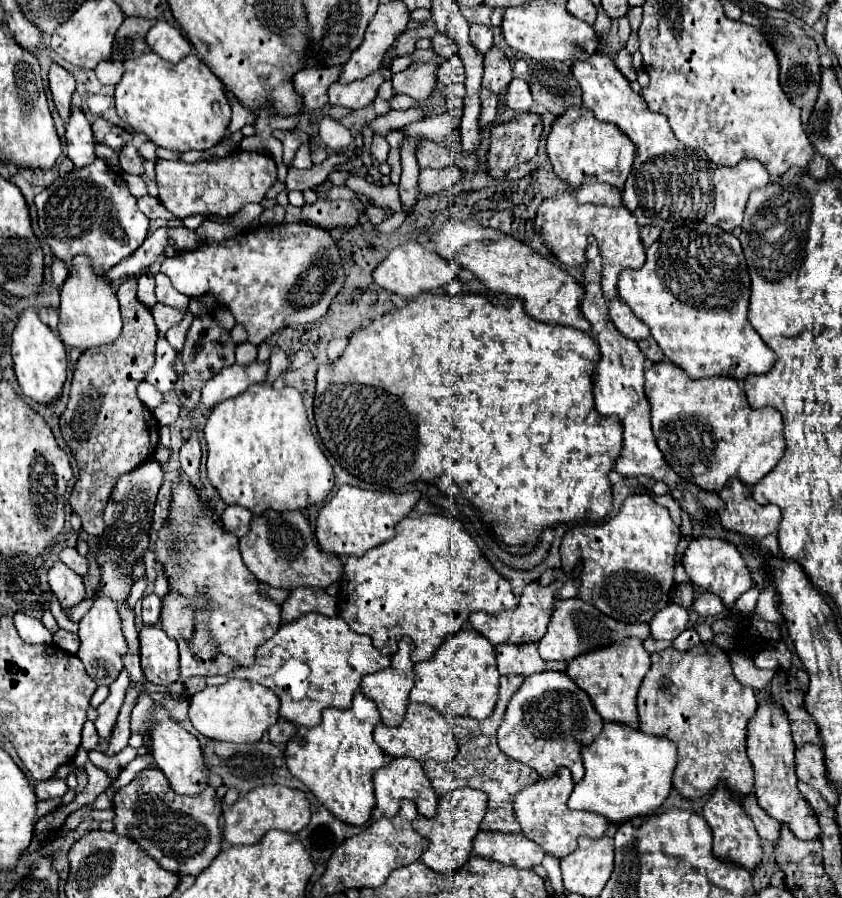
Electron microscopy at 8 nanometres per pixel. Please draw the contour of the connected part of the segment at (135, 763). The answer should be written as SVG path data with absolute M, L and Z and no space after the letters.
M151 753L143 756L137 756L120 773L119 777L110 785L115 791L129 784L142 770L150 767L154 762Z

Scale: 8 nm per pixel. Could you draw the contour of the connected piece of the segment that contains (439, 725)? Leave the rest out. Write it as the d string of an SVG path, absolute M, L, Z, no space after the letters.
M416 702L408 704L408 712L400 726L378 724L374 728L374 742L390 756L410 756L416 758L418 762L424 762L428 758L444 762L444 760L452 760L452 756L456 756L458 752L458 746L450 732L450 720L436 708Z

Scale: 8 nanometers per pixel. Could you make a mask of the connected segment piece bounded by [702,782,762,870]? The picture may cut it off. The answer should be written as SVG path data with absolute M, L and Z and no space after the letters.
M720 782L712 796L708 798L708 802L704 804L704 810L702 810L702 816L706 818L708 826L712 828L712 834L714 834L714 844L712 844L712 852L714 856L718 858L726 858L726 860L732 860L748 870L754 870L756 864L760 862L762 858L762 844L760 844L760 836L750 820L750 816L742 810L742 806L732 798L732 792Z

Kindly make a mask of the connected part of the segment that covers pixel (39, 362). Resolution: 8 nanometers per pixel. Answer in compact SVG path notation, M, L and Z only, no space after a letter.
M32 306L24 308L12 332L12 360L18 384L26 396L48 404L62 394L62 384L66 380L66 346L58 334L40 320L38 312Z

